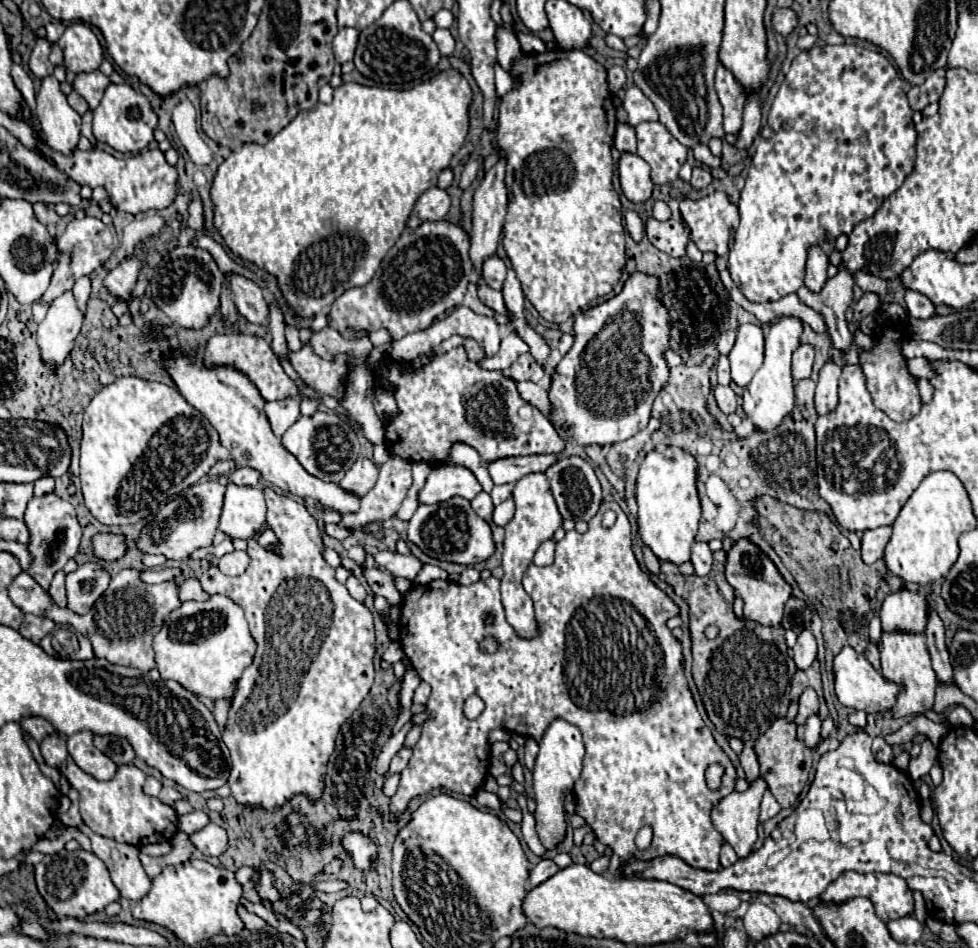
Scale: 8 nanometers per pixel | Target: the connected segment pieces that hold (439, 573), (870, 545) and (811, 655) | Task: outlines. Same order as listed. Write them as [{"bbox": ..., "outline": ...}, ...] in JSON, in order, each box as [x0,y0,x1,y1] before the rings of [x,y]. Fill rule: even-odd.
[{"bbox":[413,564,447,585],"outline":[[[423,564],[422,570],[419,575],[413,579],[413,583],[415,585],[421,585],[421,583],[429,583],[429,581],[433,581],[433,579],[447,579],[447,571],[443,571],[441,567]]]},{"bbox":[861,527,891,565],"outline":[[[877,527],[871,531],[865,531],[861,537],[861,553],[863,553],[863,561],[867,565],[875,563],[877,559],[883,557],[885,545],[891,537],[891,527]]]},{"bbox":[793,629,817,669],"outline":[[[805,629],[799,639],[797,639],[797,645],[793,647],[793,661],[795,661],[795,667],[797,669],[809,669],[811,663],[815,661],[817,657],[817,643],[815,643],[815,637],[809,629]]]}]

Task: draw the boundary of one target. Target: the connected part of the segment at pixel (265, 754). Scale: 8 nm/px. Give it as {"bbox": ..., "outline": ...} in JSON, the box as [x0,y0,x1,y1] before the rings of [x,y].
{"bbox":[201,489,375,811],"outline":[[[265,489],[267,523],[279,537],[281,557],[257,545],[259,533],[249,541],[251,565],[239,577],[227,577],[219,569],[207,569],[201,575],[201,587],[209,595],[221,593],[237,601],[245,609],[249,629],[257,641],[253,665],[243,671],[237,685],[237,695],[229,709],[229,719],[223,731],[223,741],[231,751],[233,769],[229,787],[235,801],[243,807],[261,807],[279,811],[295,795],[305,795],[319,801],[325,791],[327,761],[335,749],[335,737],[353,711],[361,705],[373,683],[375,631],[371,611],[355,601],[347,587],[337,583],[335,569],[323,559],[323,541],[317,521],[307,513],[305,505]]]}

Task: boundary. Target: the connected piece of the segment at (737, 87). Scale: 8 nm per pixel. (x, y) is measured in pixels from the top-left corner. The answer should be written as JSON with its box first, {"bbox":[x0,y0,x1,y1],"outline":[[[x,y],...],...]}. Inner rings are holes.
{"bbox":[715,65,747,135],"outline":[[[719,65],[717,67],[717,75],[715,75],[715,91],[719,95],[719,101],[723,105],[723,115],[725,115],[725,133],[733,133],[739,135],[739,129],[743,125],[743,105],[747,101],[747,93],[741,87],[741,83],[737,83],[737,79],[733,77],[733,73]]]}

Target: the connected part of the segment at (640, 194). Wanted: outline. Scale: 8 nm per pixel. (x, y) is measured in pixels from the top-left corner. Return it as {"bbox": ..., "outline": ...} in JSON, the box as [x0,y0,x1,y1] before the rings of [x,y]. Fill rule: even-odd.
{"bbox":[619,153,653,203],"outline":[[[623,153],[619,161],[619,179],[625,197],[631,203],[645,203],[651,197],[653,181],[649,177],[649,165],[635,153]]]}

